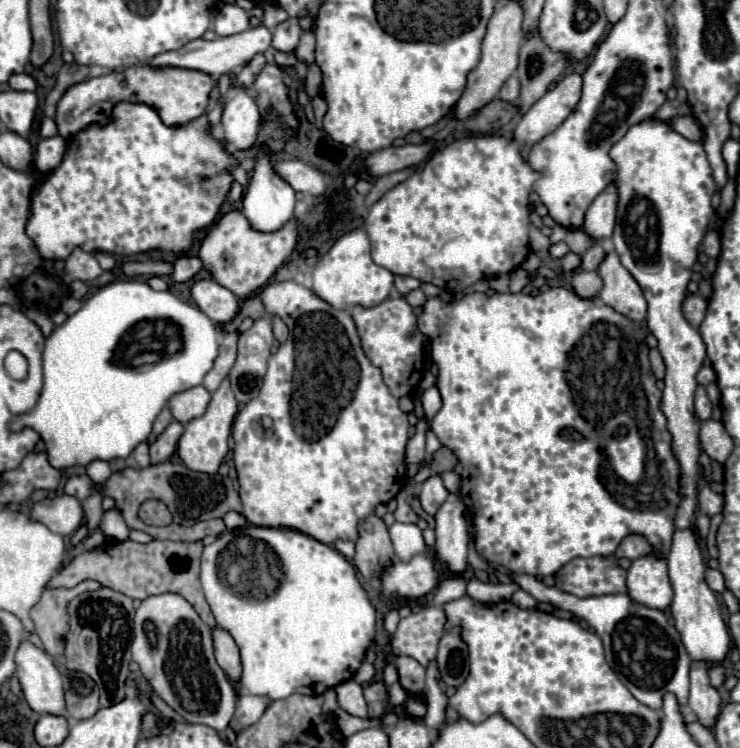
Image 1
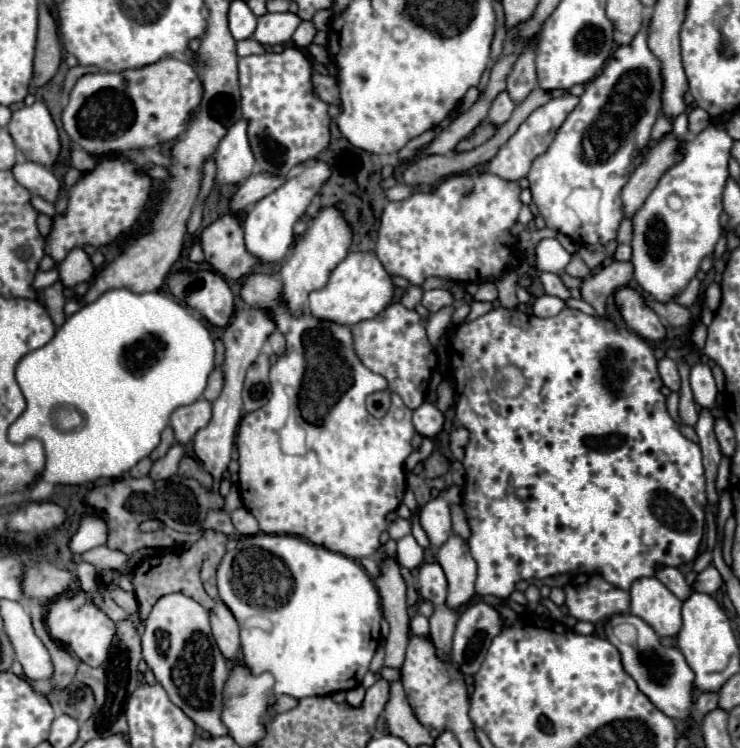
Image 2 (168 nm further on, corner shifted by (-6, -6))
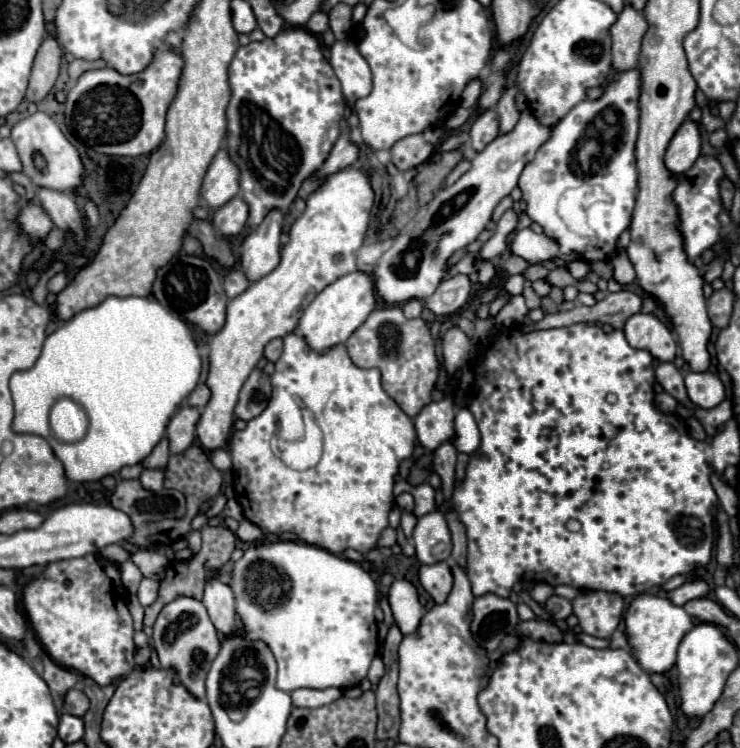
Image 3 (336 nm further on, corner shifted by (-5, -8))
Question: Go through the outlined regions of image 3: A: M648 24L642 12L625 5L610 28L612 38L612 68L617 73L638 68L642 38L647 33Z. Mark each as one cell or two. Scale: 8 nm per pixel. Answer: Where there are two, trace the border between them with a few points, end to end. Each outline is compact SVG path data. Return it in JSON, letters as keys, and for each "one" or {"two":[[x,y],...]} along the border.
{"A":"one"}

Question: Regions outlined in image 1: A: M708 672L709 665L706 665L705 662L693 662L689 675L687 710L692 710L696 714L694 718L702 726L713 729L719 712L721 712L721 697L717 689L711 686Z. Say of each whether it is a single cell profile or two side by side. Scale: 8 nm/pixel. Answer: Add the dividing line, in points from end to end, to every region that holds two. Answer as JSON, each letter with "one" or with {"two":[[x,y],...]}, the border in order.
{"A":"one"}

